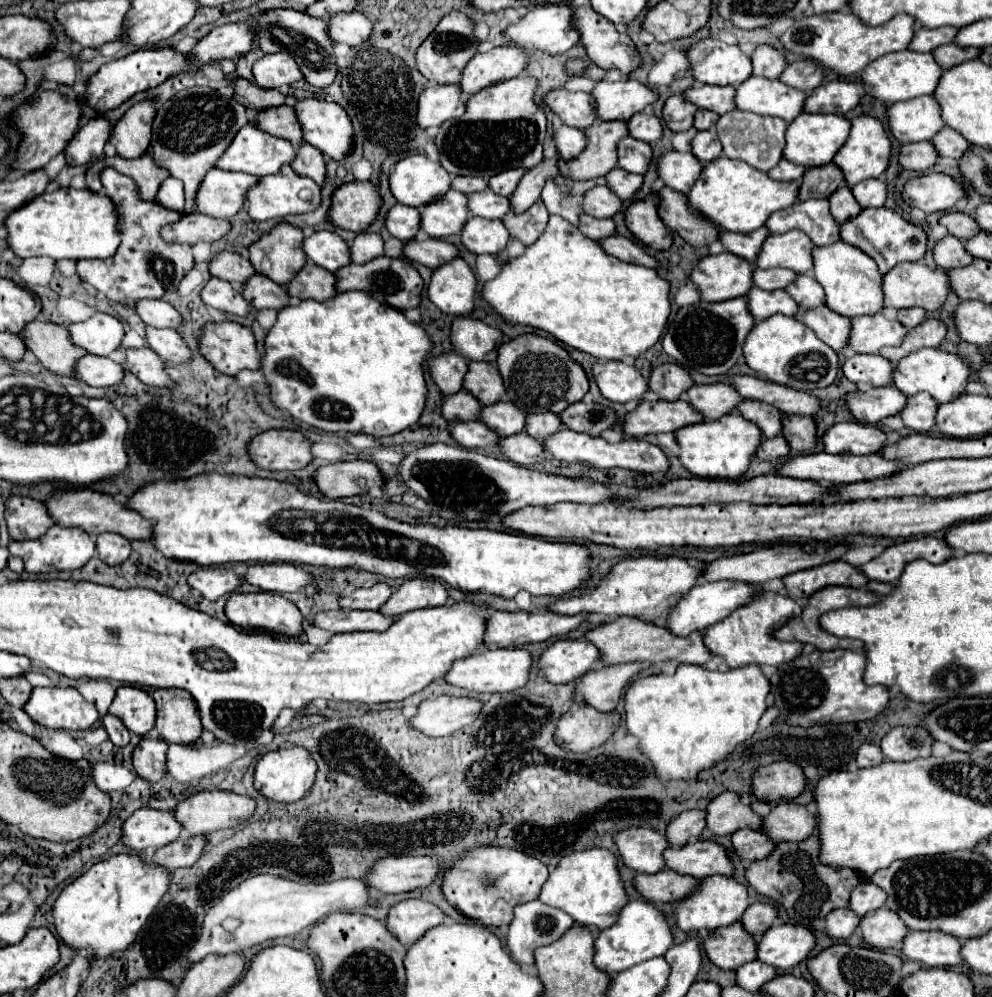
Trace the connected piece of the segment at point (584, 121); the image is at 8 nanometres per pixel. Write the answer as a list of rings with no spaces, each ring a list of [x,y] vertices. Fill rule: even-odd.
[[[550,90],[544,96],[544,104],[566,124],[574,128],[586,128],[596,120],[594,100],[588,92]]]

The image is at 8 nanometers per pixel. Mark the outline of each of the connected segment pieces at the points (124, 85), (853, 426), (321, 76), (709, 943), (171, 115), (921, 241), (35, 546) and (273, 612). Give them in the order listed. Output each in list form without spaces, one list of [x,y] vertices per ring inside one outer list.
[[[164,48],[164,50],[136,50],[120,60],[108,62],[104,64],[94,76],[90,76],[88,86],[86,86],[86,104],[90,108],[94,108],[96,112],[104,114],[108,110],[118,108],[122,102],[126,102],[128,98],[132,98],[136,92],[144,92],[148,88],[154,88],[158,84],[162,84],[168,76],[178,74],[186,70],[186,60],[184,54],[178,54],[172,48]]]
[[[842,422],[824,432],[822,444],[828,454],[876,454],[886,444],[886,434],[870,424]]]
[[[276,8],[262,12],[254,22],[254,36],[258,48],[266,54],[270,52],[288,52],[300,64],[304,78],[318,88],[326,88],[332,84],[336,76],[336,60],[332,58],[332,42],[326,34],[326,22],[320,18],[312,18],[306,12],[296,12],[288,8]]]
[[[740,922],[710,932],[704,940],[704,950],[710,962],[722,970],[736,970],[756,960],[756,942]]]
[[[194,86],[190,92],[172,96],[168,102],[160,104],[152,124],[152,142],[150,152],[154,162],[168,170],[170,176],[178,178],[186,190],[186,214],[192,214],[192,198],[200,186],[204,174],[214,166],[222,152],[230,146],[238,130],[248,124],[246,110],[232,100],[226,100],[224,94],[210,86]]]
[[[864,208],[856,218],[840,226],[840,240],[860,248],[878,264],[878,270],[886,274],[898,262],[916,262],[922,260],[926,252],[926,234],[922,228],[902,220],[896,212],[888,208]]]
[[[52,526],[42,538],[36,540],[24,540],[24,542],[10,542],[8,546],[12,556],[18,556],[24,560],[26,572],[40,574],[42,566],[52,566],[54,570],[76,570],[82,568],[94,554],[94,538],[86,534],[82,528],[62,528],[62,526]]]
[[[258,592],[258,594],[232,594],[226,602],[226,616],[232,624],[244,628],[244,630],[262,630],[272,634],[282,634],[296,638],[304,632],[302,628],[302,614],[298,606],[292,600],[282,598],[280,594],[270,592]]]

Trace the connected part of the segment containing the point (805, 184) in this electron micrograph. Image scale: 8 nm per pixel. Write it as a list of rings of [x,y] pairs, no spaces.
[[[834,164],[808,168],[802,178],[798,200],[804,202],[810,198],[828,198],[840,184],[844,184],[844,176]]]

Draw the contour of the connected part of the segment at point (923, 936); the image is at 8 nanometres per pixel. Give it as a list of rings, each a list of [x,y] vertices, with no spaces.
[[[908,932],[902,942],[902,954],[908,960],[926,964],[930,968],[946,968],[962,962],[960,940],[944,932]]]

